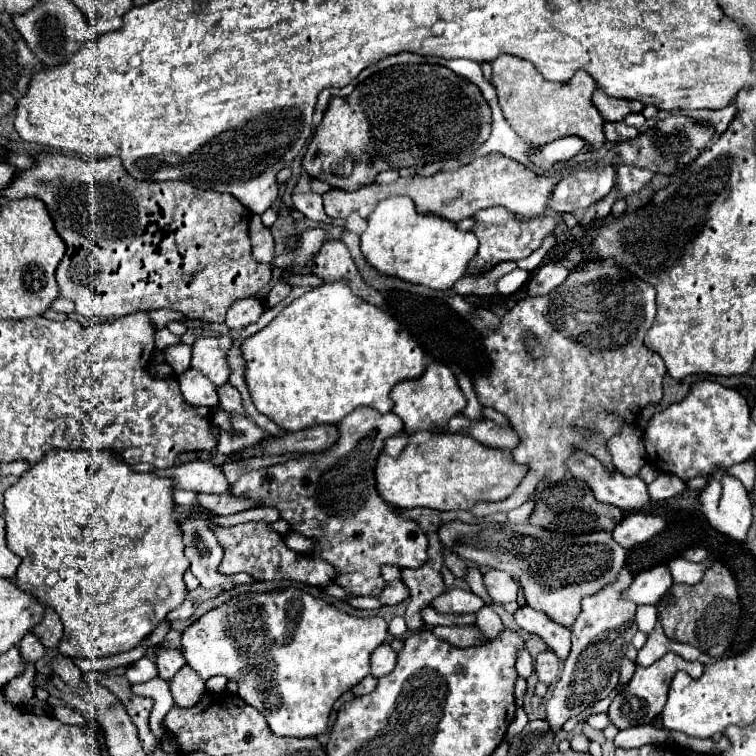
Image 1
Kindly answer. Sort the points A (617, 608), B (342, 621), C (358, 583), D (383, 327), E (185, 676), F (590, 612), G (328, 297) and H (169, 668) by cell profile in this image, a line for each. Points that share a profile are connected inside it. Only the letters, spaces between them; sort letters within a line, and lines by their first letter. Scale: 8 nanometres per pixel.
A F
B
C
D G
E
H

